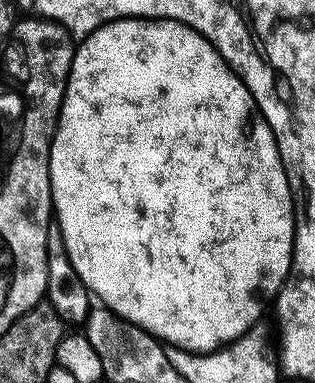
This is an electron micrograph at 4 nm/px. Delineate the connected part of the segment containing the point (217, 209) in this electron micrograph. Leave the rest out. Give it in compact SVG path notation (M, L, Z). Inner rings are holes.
M126 17L105 23L97 31L82 38L75 45L75 54L71 70L67 76L67 90L63 96L63 106L59 112L59 124L55 126L55 138L51 144L51 204L53 206L54 220L59 222L61 235L65 239L67 254L71 260L71 266L81 275L85 287L96 298L99 297L104 306L116 313L119 317L124 317L127 321L132 321L134 325L139 325L146 331L158 337L160 341L167 345L175 345L178 349L190 349L195 353L208 353L213 349L220 348L224 343L236 341L248 329L254 327L260 320L263 308L270 306L276 300L277 294L283 288L283 282L287 280L287 274L292 272L291 252L295 249L295 204L291 202L291 188L287 182L287 172L281 163L279 148L275 142L275 136L264 117L259 114L259 109L255 106L255 100L251 92L245 87L245 83L230 69L225 63L223 56L218 53L213 43L205 39L193 27L189 27L180 21L174 21L168 17Z

